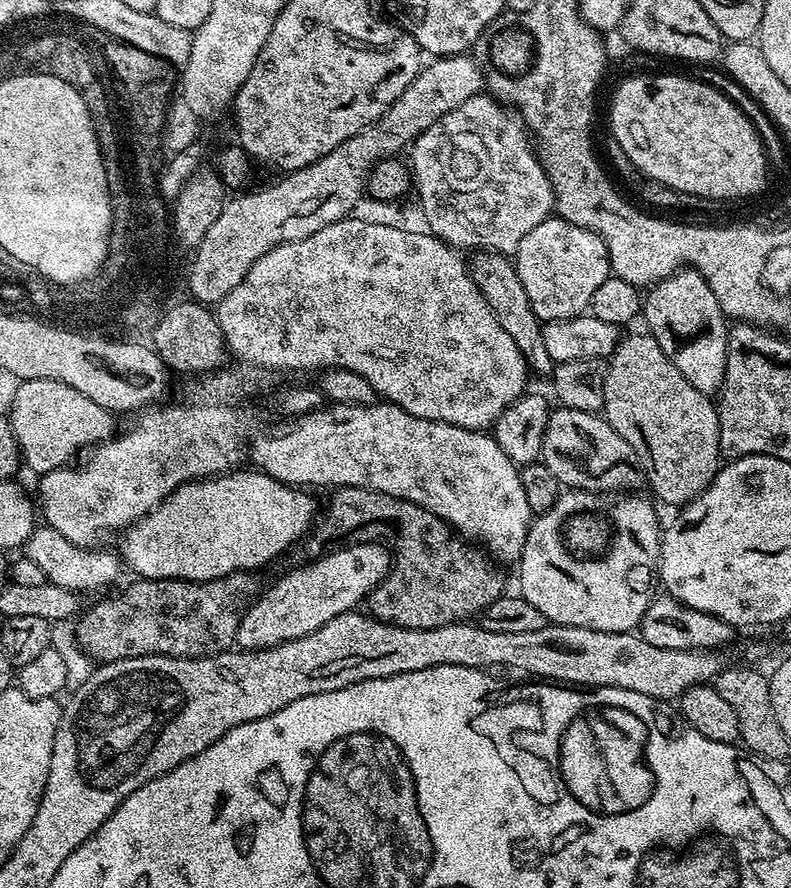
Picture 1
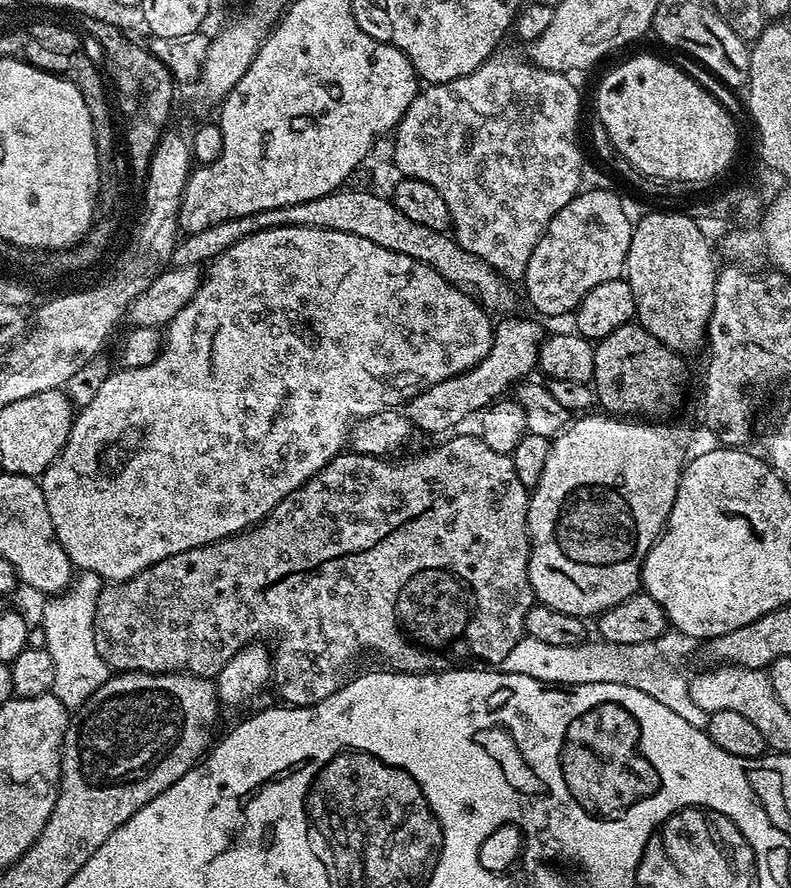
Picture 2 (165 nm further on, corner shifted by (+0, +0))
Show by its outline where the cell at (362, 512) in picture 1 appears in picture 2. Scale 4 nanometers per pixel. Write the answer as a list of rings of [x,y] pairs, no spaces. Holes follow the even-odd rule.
[[[460,434],[449,435],[445,439],[449,439],[445,444],[440,444],[437,448],[430,449],[429,452],[420,452],[417,456],[410,457],[409,460],[367,456],[361,452],[345,450],[339,456],[335,456],[330,462],[326,462],[326,466],[322,466],[322,470],[318,470],[318,474],[314,474],[306,483],[298,486],[298,490],[294,490],[294,494],[286,494],[286,498],[282,498],[282,502],[278,502],[278,506],[274,506],[274,510],[270,510],[268,515],[251,530],[237,532],[235,536],[228,536],[225,540],[215,540],[213,544],[203,544],[200,548],[191,548],[182,554],[174,554],[170,558],[162,558],[162,562],[152,564],[146,570],[134,574],[134,578],[112,582],[104,586],[98,594],[98,602],[94,610],[94,646],[98,646],[98,654],[102,654],[102,658],[107,662],[109,669],[115,670],[116,672],[188,672],[191,676],[215,678],[222,670],[222,666],[226,666],[226,662],[230,662],[230,658],[234,658],[234,654],[238,654],[238,650],[242,650],[247,644],[253,643],[257,638],[263,638],[271,644],[271,683],[273,685],[276,683],[276,692],[284,699],[281,701],[285,705],[298,708],[309,708],[311,704],[317,704],[326,698],[330,698],[330,694],[334,694],[346,683],[346,677],[349,675],[349,673],[347,674],[348,667],[351,666],[352,659],[355,656],[362,655],[363,652],[377,652],[378,655],[384,656],[385,662],[388,663],[385,665],[389,669],[397,672],[443,672],[447,669],[463,665],[465,662],[480,662],[476,660],[485,660],[488,663],[485,665],[488,666],[503,665],[506,654],[510,654],[510,650],[514,650],[514,646],[519,640],[524,639],[526,635],[524,630],[526,614],[531,610],[534,603],[532,587],[530,586],[530,574],[528,573],[528,553],[530,551],[530,541],[528,538],[528,498],[530,490],[526,486],[522,486],[521,480],[518,479],[518,474],[514,470],[514,462],[509,453],[490,450],[490,446],[486,446],[486,442],[480,439],[479,435],[456,435]]]

